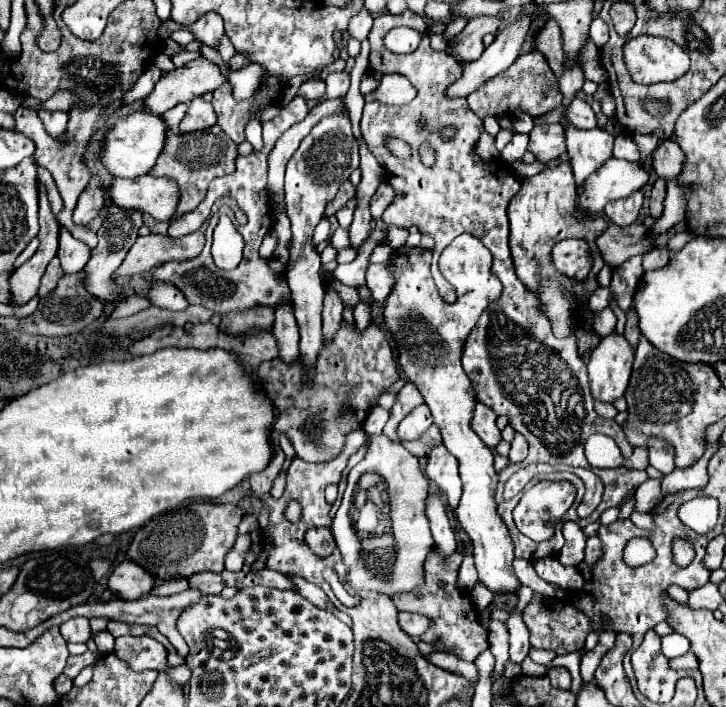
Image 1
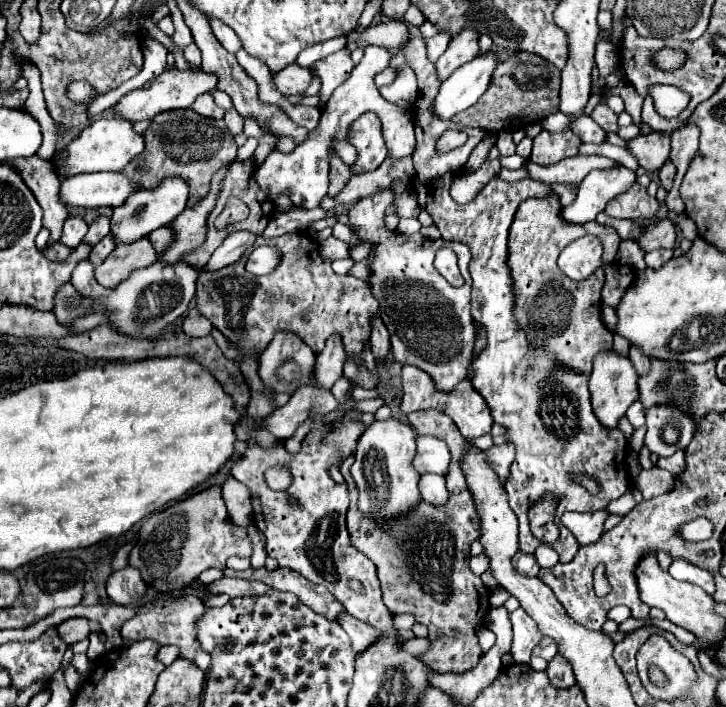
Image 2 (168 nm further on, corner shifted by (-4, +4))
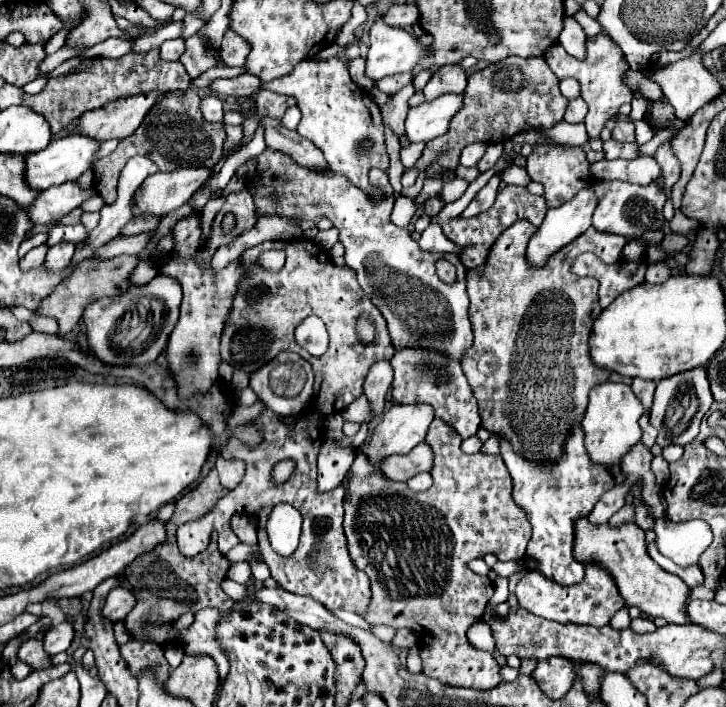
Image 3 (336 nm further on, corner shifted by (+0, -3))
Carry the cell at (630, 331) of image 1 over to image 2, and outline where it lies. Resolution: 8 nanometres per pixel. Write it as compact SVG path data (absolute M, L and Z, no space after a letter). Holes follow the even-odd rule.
M630 347L630 361L634 363L634 367L636 367L636 371L642 375L644 371L648 371L648 367L650 367L650 359L638 349L638 347Z

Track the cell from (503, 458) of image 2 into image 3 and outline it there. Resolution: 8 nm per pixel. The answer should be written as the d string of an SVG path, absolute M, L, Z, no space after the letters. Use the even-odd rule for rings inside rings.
M436 418L426 436L426 444L434 452L434 466L430 472L434 484L426 492L412 492L406 482L394 482L384 476L384 498L376 498L378 468L364 454L358 454L342 484L348 490L344 498L344 534L354 566L364 570L370 578L372 598L362 618L368 624L386 624L392 628L406 626L416 632L420 640L422 672L426 676L450 686L492 690L500 684L500 666L490 652L470 646L466 630L482 618L484 608L494 594L494 584L490 578L474 574L468 568L468 562L482 558L488 552L504 562L523 558L532 528L524 510L518 508L512 498L512 478L500 454L464 454L460 442L460 434L456 434L456 430L444 420Z

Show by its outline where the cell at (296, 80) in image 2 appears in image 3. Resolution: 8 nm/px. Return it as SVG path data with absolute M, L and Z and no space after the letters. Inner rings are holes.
M242 74L242 76L236 76L232 80L216 78L216 80L212 80L210 90L216 92L218 96L234 96L234 98L254 96L260 90L260 80L252 74Z

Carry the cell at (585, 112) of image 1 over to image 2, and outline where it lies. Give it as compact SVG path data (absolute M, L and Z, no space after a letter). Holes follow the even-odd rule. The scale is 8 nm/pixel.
M598 103L590 117L592 117L592 119L594 119L594 121L604 129L604 131L618 131L618 125L616 125L618 115L616 115L616 113L612 113L612 111L608 109L608 105Z

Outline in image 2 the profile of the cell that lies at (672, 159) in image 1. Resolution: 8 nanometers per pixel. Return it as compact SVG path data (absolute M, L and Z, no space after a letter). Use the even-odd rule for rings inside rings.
M640 133L628 141L628 151L636 155L640 167L646 171L658 171L670 159L670 135L668 133Z

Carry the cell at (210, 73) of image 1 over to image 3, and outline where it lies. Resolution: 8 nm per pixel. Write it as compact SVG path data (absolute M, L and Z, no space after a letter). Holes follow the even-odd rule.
M138 94L120 102L112 102L100 110L84 112L78 118L74 134L88 136L96 142L126 138L132 136L134 130L142 124L148 110L162 98L164 94Z

